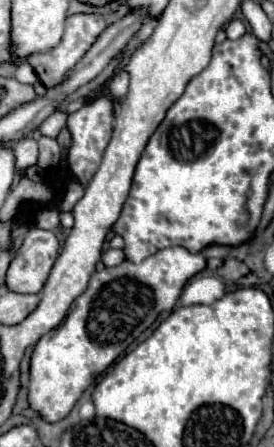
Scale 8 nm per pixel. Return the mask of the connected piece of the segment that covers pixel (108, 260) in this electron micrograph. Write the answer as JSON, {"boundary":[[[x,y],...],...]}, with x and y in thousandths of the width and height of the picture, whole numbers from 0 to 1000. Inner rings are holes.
{"boundary":[[[391,557],[391,562],[376,566],[376,588],[383,588],[383,597],[420,597],[420,593],[434,593],[449,579],[456,579],[456,570],[449,570],[442,557]]]}

